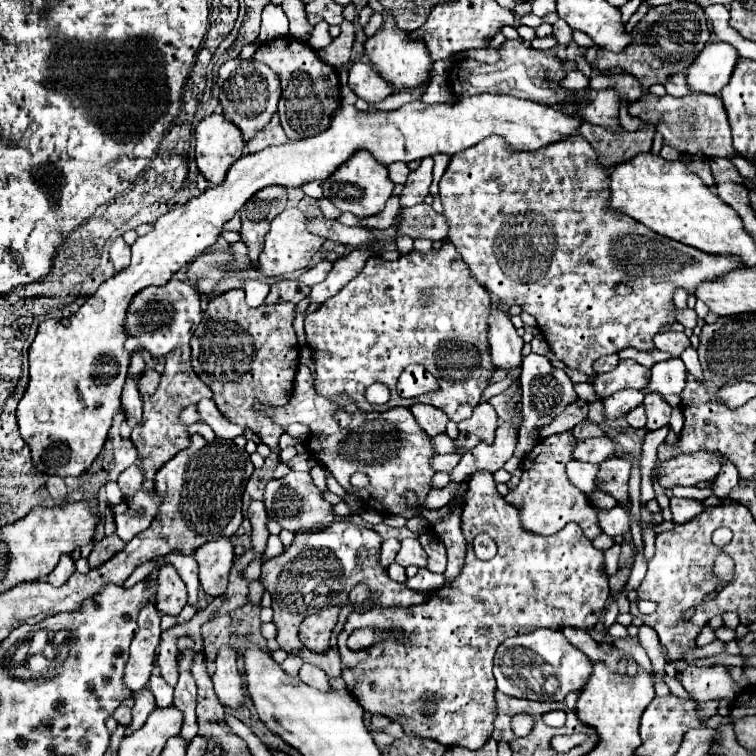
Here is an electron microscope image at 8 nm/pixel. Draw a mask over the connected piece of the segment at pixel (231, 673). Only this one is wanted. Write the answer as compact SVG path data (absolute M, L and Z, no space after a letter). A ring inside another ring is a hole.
M224 646L216 658L216 672L212 674L214 690L222 706L238 710L244 704L244 682L236 668L236 652Z

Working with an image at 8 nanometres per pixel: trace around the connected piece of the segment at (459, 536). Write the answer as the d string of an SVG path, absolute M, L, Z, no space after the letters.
M450 502L448 506L440 510L422 510L418 516L426 518L430 526L434 528L434 534L444 542L447 552L447 566L444 572L446 582L454 580L462 566L466 556L466 540L460 530L460 512L462 506L456 502Z

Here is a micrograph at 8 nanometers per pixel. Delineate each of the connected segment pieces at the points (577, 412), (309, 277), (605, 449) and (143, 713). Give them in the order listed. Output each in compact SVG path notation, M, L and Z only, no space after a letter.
M576 400L574 404L570 404L570 408L566 408L566 412L558 418L554 418L552 424L540 428L540 436L546 438L550 434L560 434L560 432L566 432L566 430L572 430L578 422L586 420L586 406L584 406L584 400Z
M322 260L322 262L318 262L314 268L310 268L310 270L306 270L298 280L302 282L302 284L306 284L306 286L316 286L316 284L320 284L326 276L328 276L328 272L330 272L330 268L332 268L332 262L328 262L328 260Z
M606 436L586 438L582 442L576 442L576 446L572 450L572 458L580 460L580 462L600 464L602 460L606 460L606 456L614 456L614 444Z
M142 688L140 692L136 692L136 704L132 708L132 722L128 724L124 736L130 736L132 732L136 732L138 728L142 728L142 724L148 720L150 712L156 708L154 704L154 696L150 696L148 688Z

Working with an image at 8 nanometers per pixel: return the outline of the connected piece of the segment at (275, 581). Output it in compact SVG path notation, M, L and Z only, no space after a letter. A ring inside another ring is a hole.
M342 520L326 526L324 530L304 532L302 536L296 536L292 546L286 550L286 568L262 568L260 582L272 594L272 622L278 626L276 640L284 652L300 656L304 658L304 662L322 668L330 678L338 678L342 674L342 668L336 646L330 646L326 652L316 654L298 640L298 626L306 616L330 606L346 606L348 594L356 584L368 586L372 600L380 606L412 606L422 604L428 598L424 592L408 590L406 584L398 584L386 576L386 570L378 564L382 542L382 536L378 536L378 532L374 532L372 528L362 528L354 522Z

